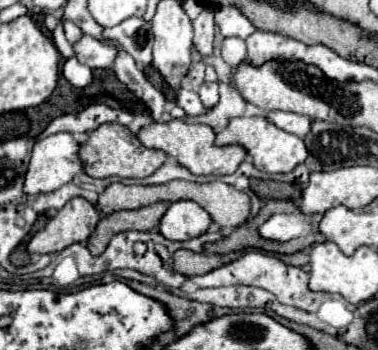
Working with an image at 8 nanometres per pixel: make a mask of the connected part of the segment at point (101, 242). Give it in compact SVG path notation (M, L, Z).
M156 202L152 206L144 206L138 210L118 210L104 216L96 226L96 232L88 240L88 250L92 252L92 256L100 256L106 250L112 236L116 236L118 232L156 230L166 210L168 202Z

